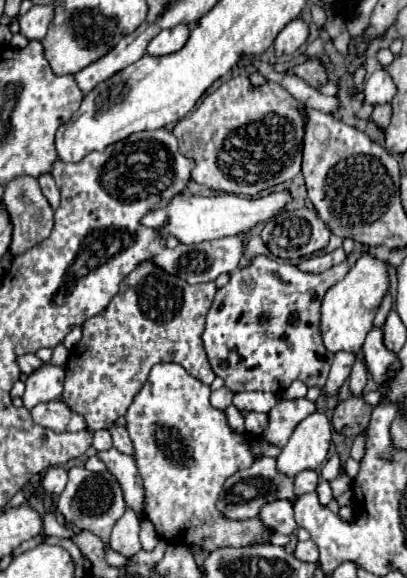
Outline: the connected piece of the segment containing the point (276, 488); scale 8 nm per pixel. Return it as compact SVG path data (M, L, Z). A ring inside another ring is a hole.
M260 457L252 463L250 469L244 469L244 471L238 471L236 475L232 475L230 485L228 485L228 481L224 483L220 499L216 501L216 509L226 519L244 521L244 519L252 519L264 503L270 503L274 499L292 499L292 495L294 495L292 493L292 479L286 475L280 475L276 471L276 459Z

